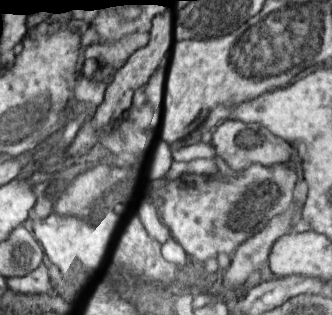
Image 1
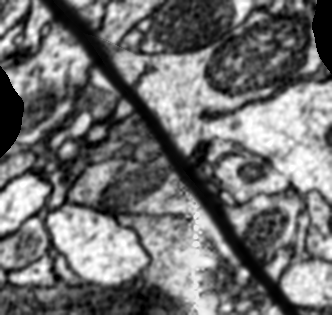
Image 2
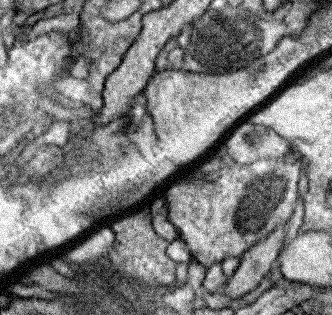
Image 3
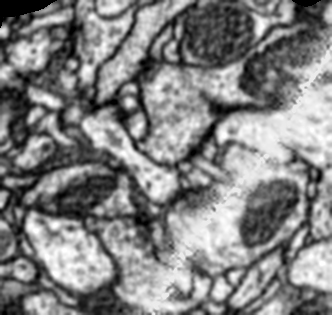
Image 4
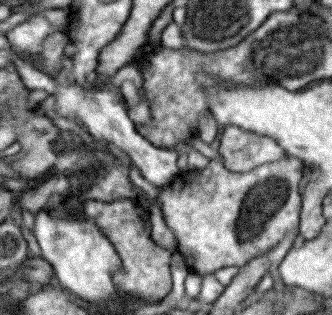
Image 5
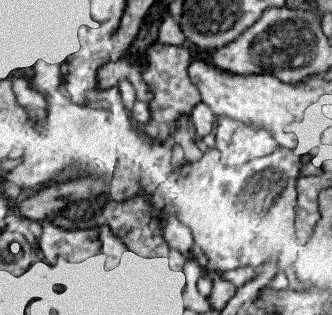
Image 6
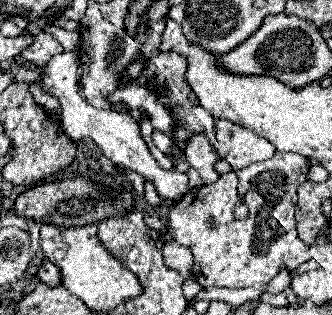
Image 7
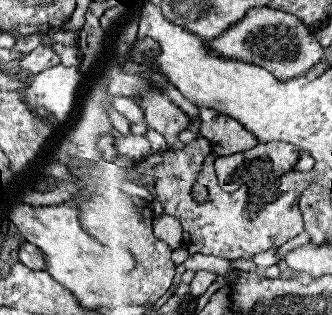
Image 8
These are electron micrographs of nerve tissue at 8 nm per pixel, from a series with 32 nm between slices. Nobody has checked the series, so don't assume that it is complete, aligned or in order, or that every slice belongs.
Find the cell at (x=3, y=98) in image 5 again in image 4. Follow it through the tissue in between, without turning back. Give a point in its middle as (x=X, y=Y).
(x=38, y=149)

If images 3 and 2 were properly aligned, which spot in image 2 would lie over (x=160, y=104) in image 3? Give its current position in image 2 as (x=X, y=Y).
(x=152, y=99)

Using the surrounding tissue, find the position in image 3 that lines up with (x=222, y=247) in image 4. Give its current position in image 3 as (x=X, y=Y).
(x=215, y=236)

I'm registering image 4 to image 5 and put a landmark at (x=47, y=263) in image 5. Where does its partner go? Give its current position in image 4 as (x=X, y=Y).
(x=38, y=261)

